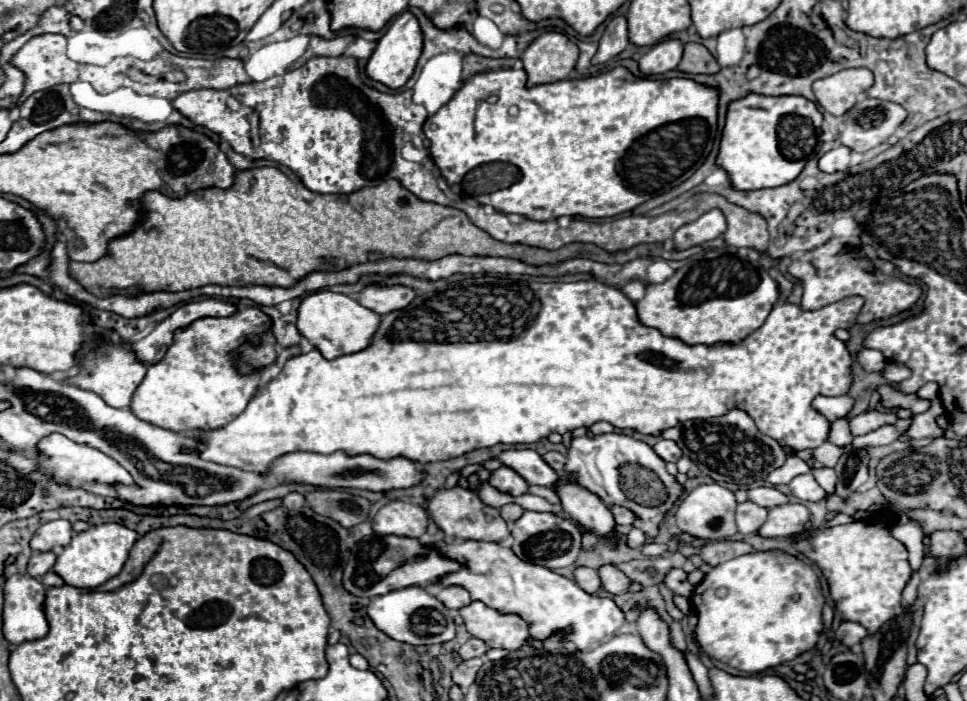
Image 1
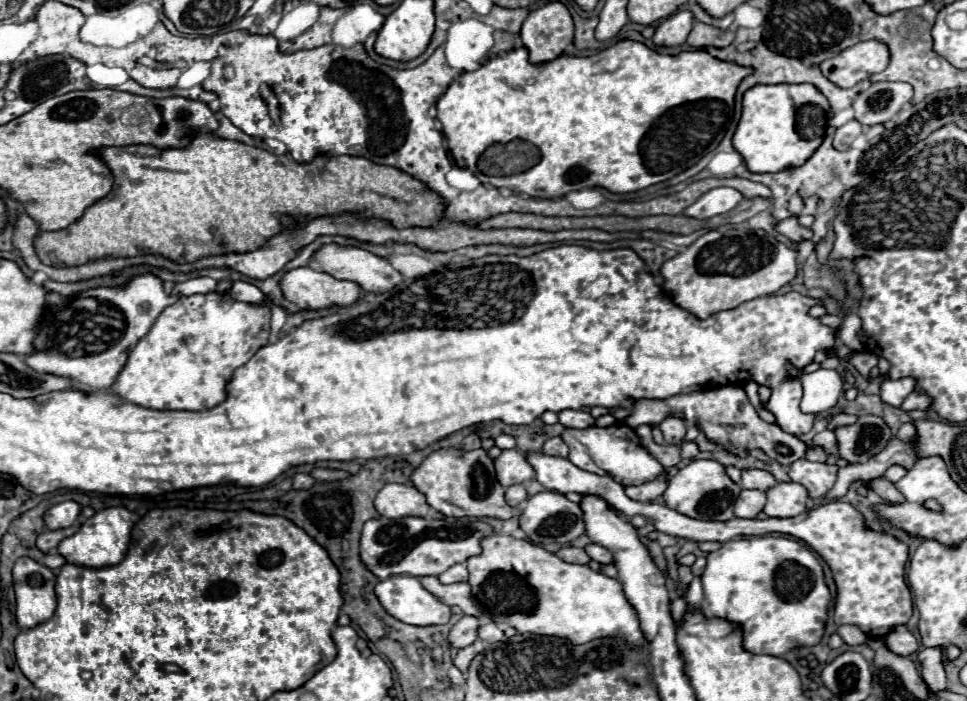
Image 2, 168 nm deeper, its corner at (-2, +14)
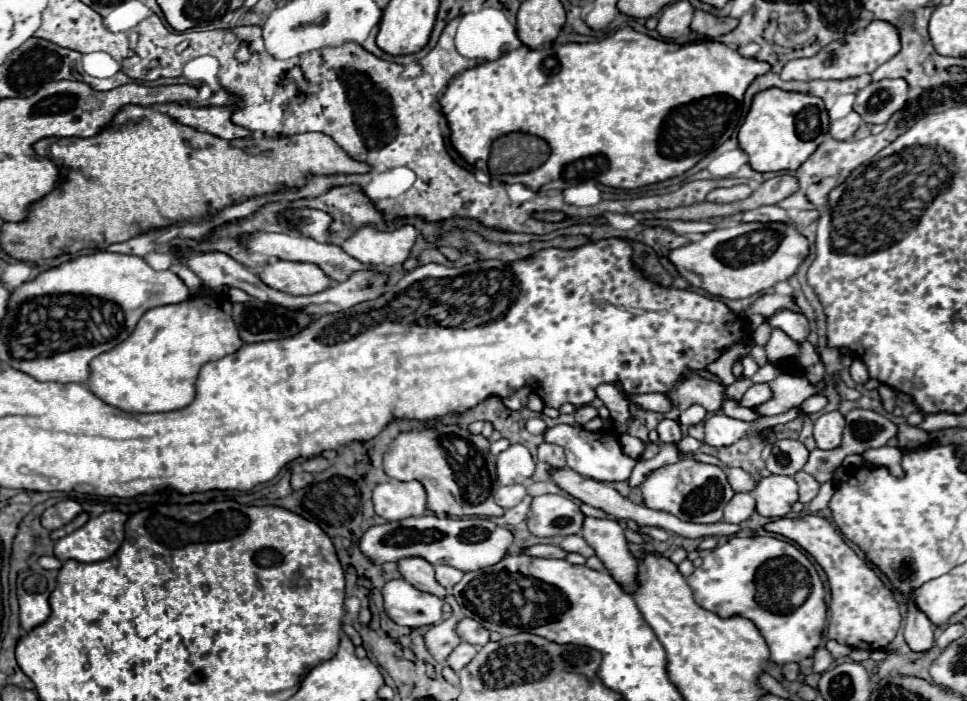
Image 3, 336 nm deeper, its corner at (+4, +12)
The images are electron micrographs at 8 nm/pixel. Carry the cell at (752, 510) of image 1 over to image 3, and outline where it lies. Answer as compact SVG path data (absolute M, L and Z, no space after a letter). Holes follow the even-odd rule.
M745 492L745 494L735 494L729 504L725 506L725 522L733 522L733 524L741 524L745 522L751 514L755 512L755 498Z

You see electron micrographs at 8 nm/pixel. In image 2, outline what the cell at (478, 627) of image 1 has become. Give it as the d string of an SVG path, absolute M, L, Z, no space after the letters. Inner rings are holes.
M421 576L421 584L427 592L431 592L435 598L439 598L447 606L459 606L463 614L471 616L481 616L479 606L471 600L471 586L461 582L461 584L441 584L437 576Z

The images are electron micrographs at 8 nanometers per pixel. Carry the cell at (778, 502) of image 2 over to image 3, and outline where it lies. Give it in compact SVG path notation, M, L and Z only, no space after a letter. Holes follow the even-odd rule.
M767 476L753 490L757 500L757 512L767 518L781 518L791 512L791 506L799 500L797 482L791 476Z

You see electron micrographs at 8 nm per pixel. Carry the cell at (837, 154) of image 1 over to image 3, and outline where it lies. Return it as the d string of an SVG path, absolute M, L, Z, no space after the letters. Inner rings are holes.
M851 112L851 114L847 114L845 118L835 120L835 122L831 124L831 136L833 136L835 140L839 140L839 142L851 140L853 134L857 132L859 124L861 124L861 116L859 116L857 112Z

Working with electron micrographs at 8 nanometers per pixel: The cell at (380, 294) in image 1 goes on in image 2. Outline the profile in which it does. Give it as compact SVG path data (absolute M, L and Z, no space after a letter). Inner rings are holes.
M323 244L313 256L311 256L311 262L319 264L319 268L327 274L331 274L333 278L339 278L339 280L351 280L355 284L359 284L365 292L373 292L373 294L379 294L379 292L385 292L385 290L391 290L393 286L397 286L401 282L401 274L385 260L385 258L379 258L363 248L355 248L355 246L339 246L339 244Z

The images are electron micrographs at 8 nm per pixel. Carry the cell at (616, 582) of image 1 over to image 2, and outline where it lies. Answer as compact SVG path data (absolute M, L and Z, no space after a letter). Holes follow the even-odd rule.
M587 544L587 546L585 546L585 552L587 552L589 558L595 560L595 562L601 562L601 564L611 564L611 562L613 562L611 552L609 552L607 548L599 546L599 544Z

